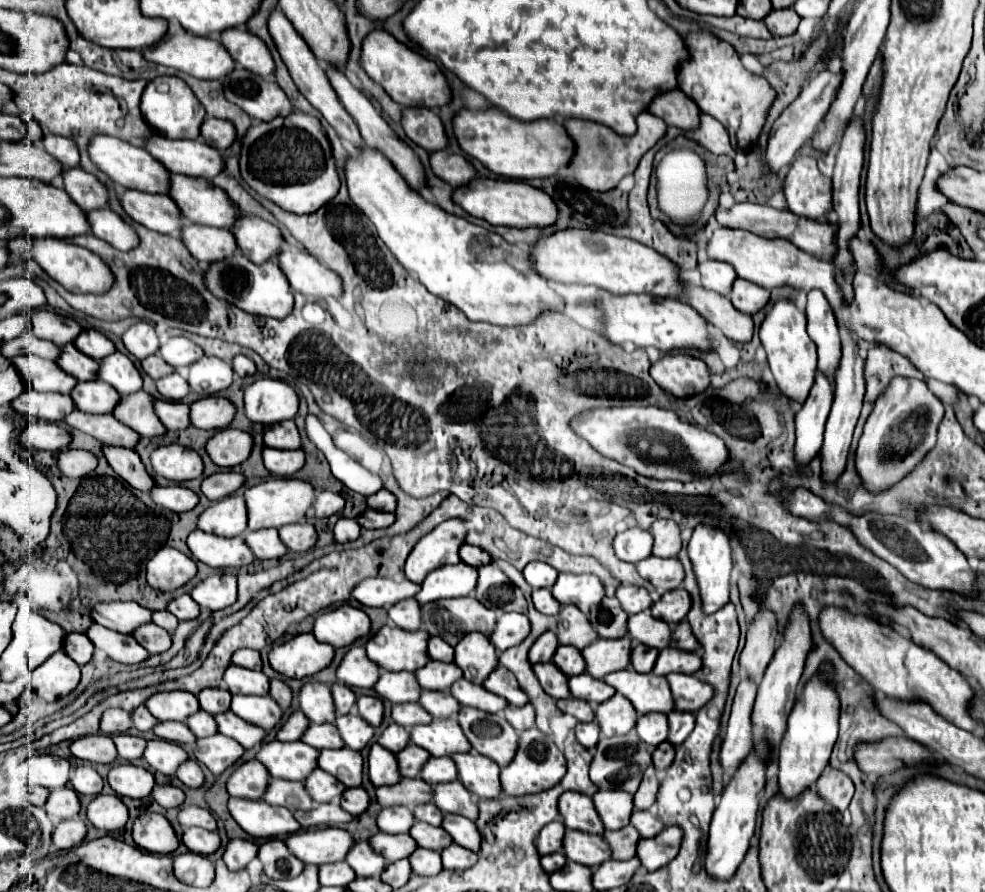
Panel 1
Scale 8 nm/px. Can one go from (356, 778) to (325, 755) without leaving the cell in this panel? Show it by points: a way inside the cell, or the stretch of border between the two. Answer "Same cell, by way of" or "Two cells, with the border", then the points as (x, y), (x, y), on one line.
Same cell, by way of (351, 767)

